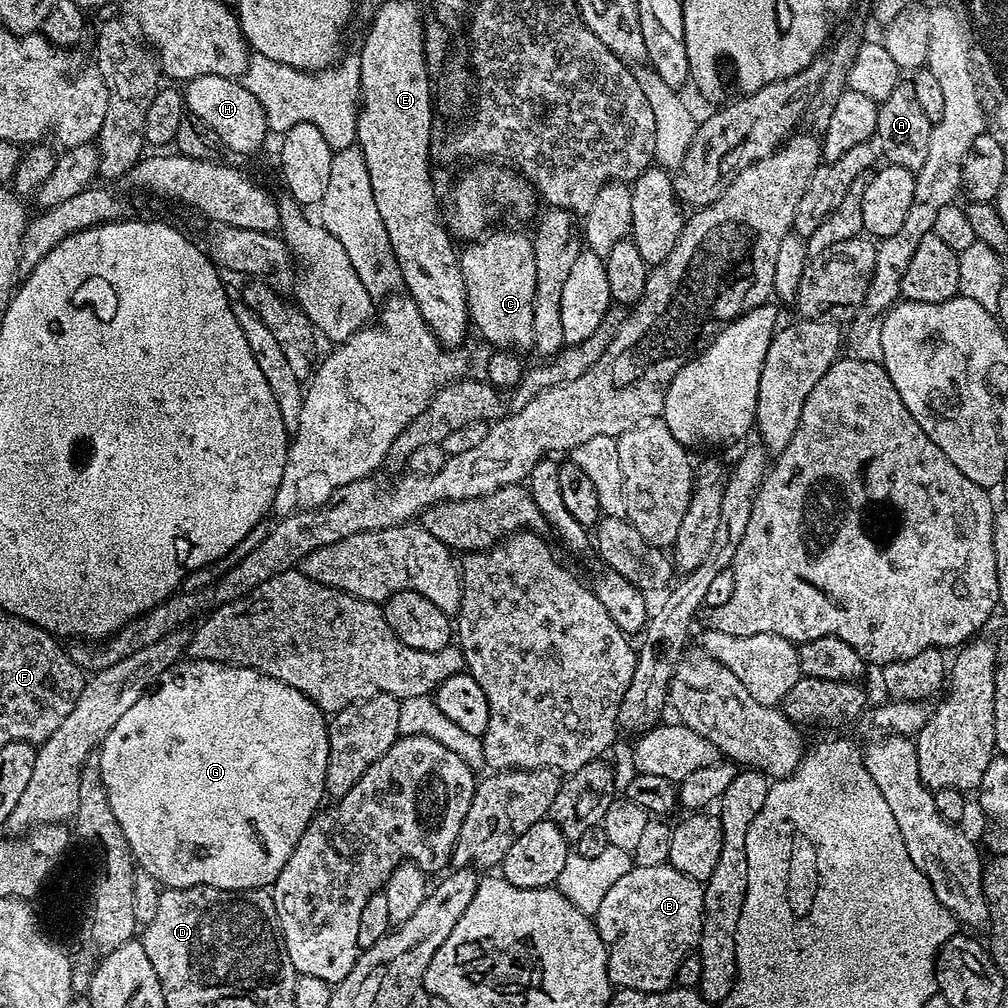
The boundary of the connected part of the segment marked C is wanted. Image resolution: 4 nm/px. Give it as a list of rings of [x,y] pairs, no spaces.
[[[500,228],[497,232],[488,230],[479,238],[473,239],[465,248],[459,249],[462,266],[462,282],[466,282],[468,313],[471,323],[500,350],[521,350],[533,347],[534,334],[534,296],[538,282],[538,269],[534,264],[534,246],[529,233],[511,232],[508,228]]]

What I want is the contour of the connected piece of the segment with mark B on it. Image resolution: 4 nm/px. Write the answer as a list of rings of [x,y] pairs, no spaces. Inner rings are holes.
[[[672,864],[634,866],[602,898],[602,906],[594,913],[598,934],[608,950],[608,977],[617,989],[629,988],[643,992],[665,992],[673,987],[682,958],[693,955],[699,945],[704,921],[704,884],[674,870]]]

